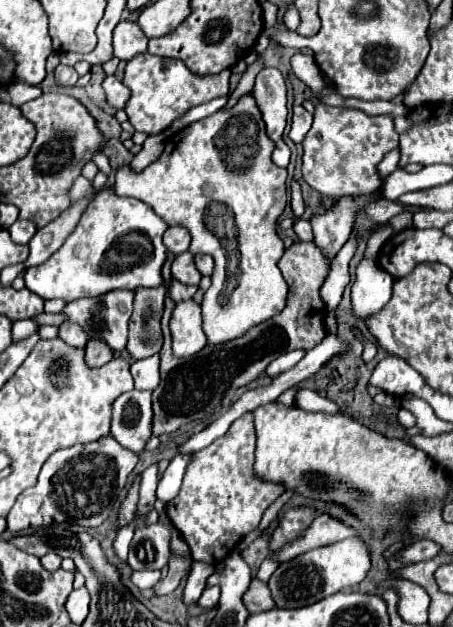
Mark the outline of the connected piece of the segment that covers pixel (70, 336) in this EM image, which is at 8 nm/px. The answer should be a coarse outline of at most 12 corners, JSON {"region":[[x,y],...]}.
{"region":[[63,323],[59,337],[75,347],[85,347],[89,333],[75,323]]}

